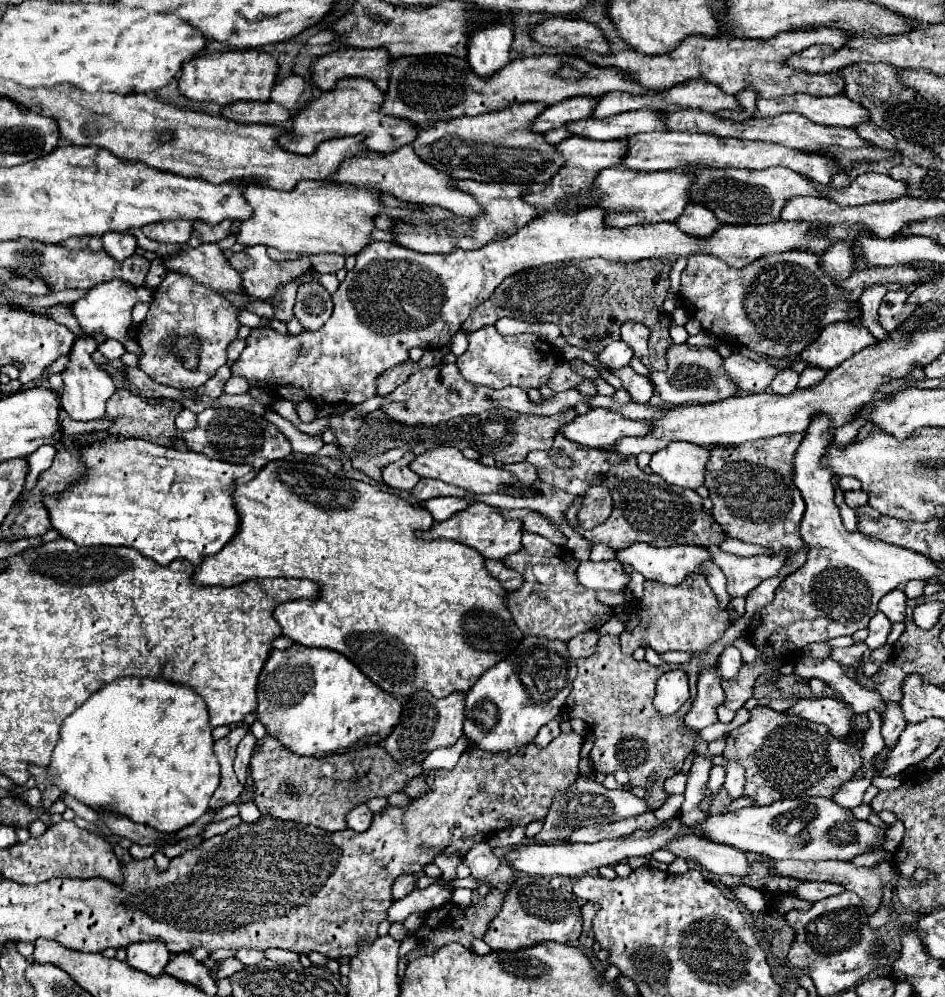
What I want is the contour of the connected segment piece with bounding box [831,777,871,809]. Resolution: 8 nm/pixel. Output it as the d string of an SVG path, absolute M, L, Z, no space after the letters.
M861 777L861 779L851 779L851 781L843 783L843 785L835 791L835 795L833 795L831 799L833 799L837 805L847 807L847 809L857 807L857 805L861 805L863 793L865 793L865 789L867 789L869 785L871 785L871 781L865 779L865 777Z

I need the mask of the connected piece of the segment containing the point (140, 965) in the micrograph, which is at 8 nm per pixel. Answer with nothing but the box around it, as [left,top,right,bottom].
[127,941,171,975]

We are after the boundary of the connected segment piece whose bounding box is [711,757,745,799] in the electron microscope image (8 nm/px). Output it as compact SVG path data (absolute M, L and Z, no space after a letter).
M711 757L713 765L723 765L727 771L727 779L725 779L725 789L733 799L743 797L743 789L745 789L745 777L743 777L743 767L735 761L725 761L723 757Z

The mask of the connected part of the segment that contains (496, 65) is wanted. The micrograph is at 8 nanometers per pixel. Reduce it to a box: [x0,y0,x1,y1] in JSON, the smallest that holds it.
[467,21,513,79]

